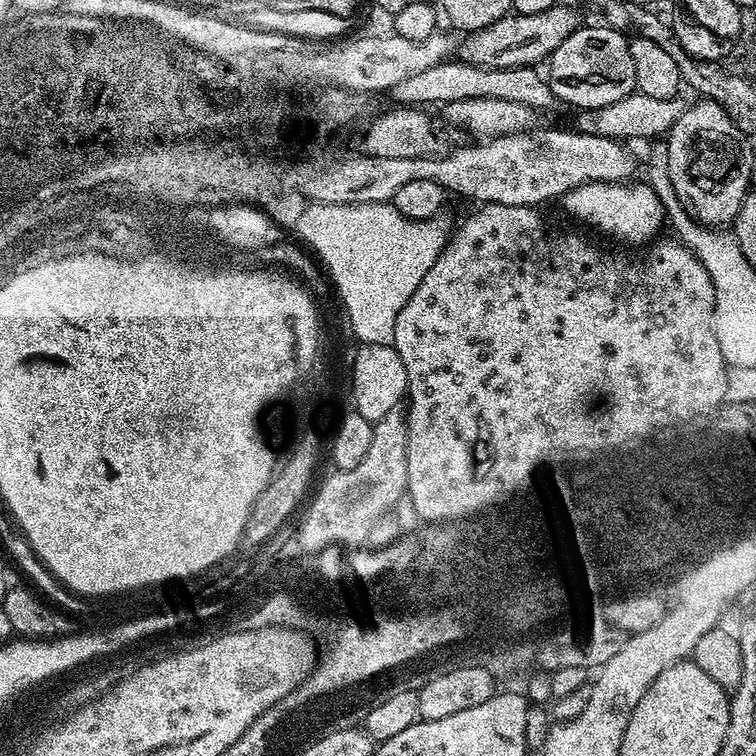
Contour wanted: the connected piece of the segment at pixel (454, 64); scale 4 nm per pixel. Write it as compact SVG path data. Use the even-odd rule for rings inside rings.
M458 58L449 62L430 66L430 70L422 70L422 74L410 74L394 86L390 93L408 106L443 106L462 99L498 98L507 102L520 102L524 106L545 110L557 107L558 101L552 92L552 86L543 75L536 73L535 67L527 68L483 68L477 64L465 64Z

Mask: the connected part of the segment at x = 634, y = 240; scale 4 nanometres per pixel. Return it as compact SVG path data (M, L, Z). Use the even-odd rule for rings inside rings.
M594 182L583 184L563 197L562 205L572 216L601 228L616 240L625 240L628 246L648 246L661 235L660 227L666 224L666 213L658 194L647 182Z

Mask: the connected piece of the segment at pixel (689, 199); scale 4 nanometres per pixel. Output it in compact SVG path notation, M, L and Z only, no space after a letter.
M697 99L697 104L689 103L680 119L673 124L666 135L668 141L668 177L674 186L674 194L678 194L678 202L688 215L698 224L706 228L723 229L731 225L732 219L738 214L742 202L750 191L750 166L754 156L748 149L749 141L740 132L738 126L727 116L726 110L718 102L709 99Z

